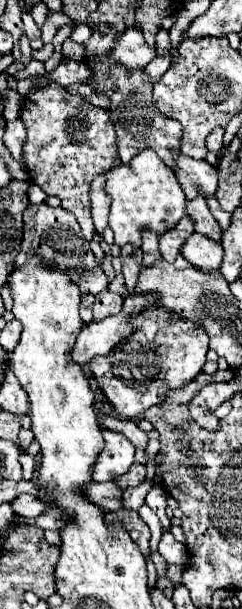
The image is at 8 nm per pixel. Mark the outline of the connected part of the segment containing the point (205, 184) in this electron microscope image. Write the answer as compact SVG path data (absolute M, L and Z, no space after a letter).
M179 156L179 170L177 170L177 180L187 196L187 200L203 196L215 196L217 190L217 168L209 164L207 160L193 160L187 156Z

